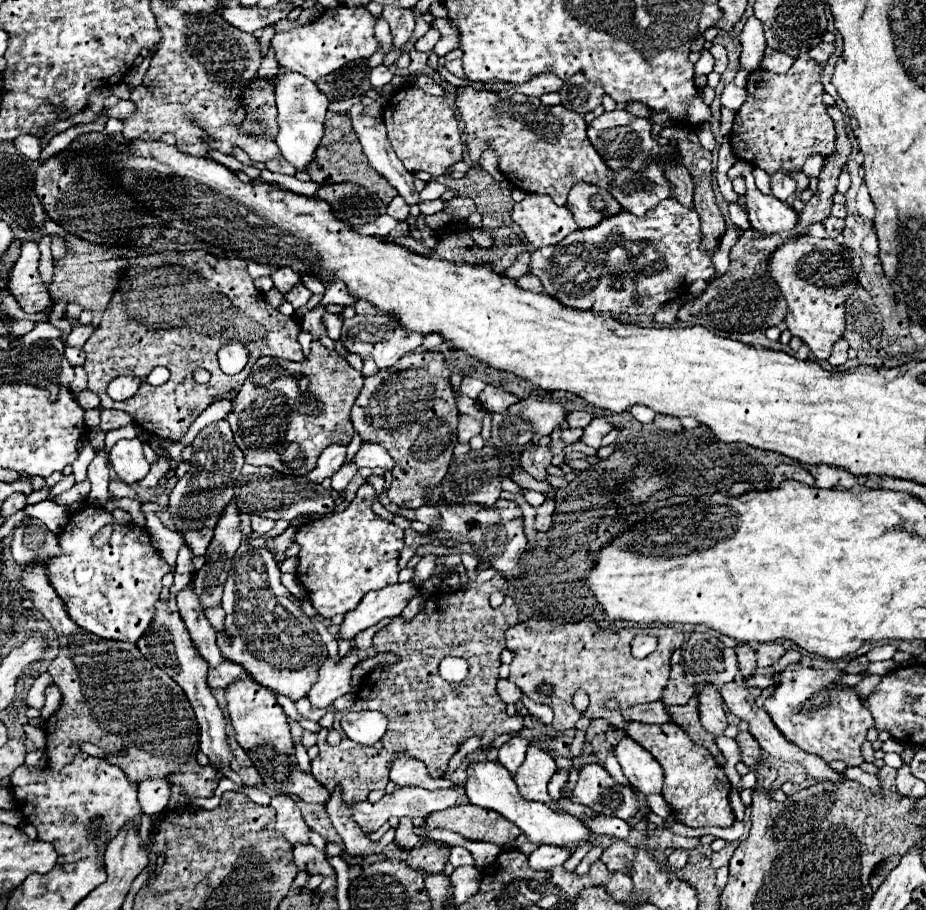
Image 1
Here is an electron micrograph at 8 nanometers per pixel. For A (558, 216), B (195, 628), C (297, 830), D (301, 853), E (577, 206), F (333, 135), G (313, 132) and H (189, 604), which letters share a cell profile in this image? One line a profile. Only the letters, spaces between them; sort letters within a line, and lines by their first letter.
A
B H
C
D
E
F
G

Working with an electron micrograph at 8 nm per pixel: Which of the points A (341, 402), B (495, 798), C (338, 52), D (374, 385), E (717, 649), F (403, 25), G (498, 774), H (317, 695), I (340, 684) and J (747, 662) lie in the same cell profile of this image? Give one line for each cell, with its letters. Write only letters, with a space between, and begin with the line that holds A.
A
B G
C
D
E
F
H I
J

